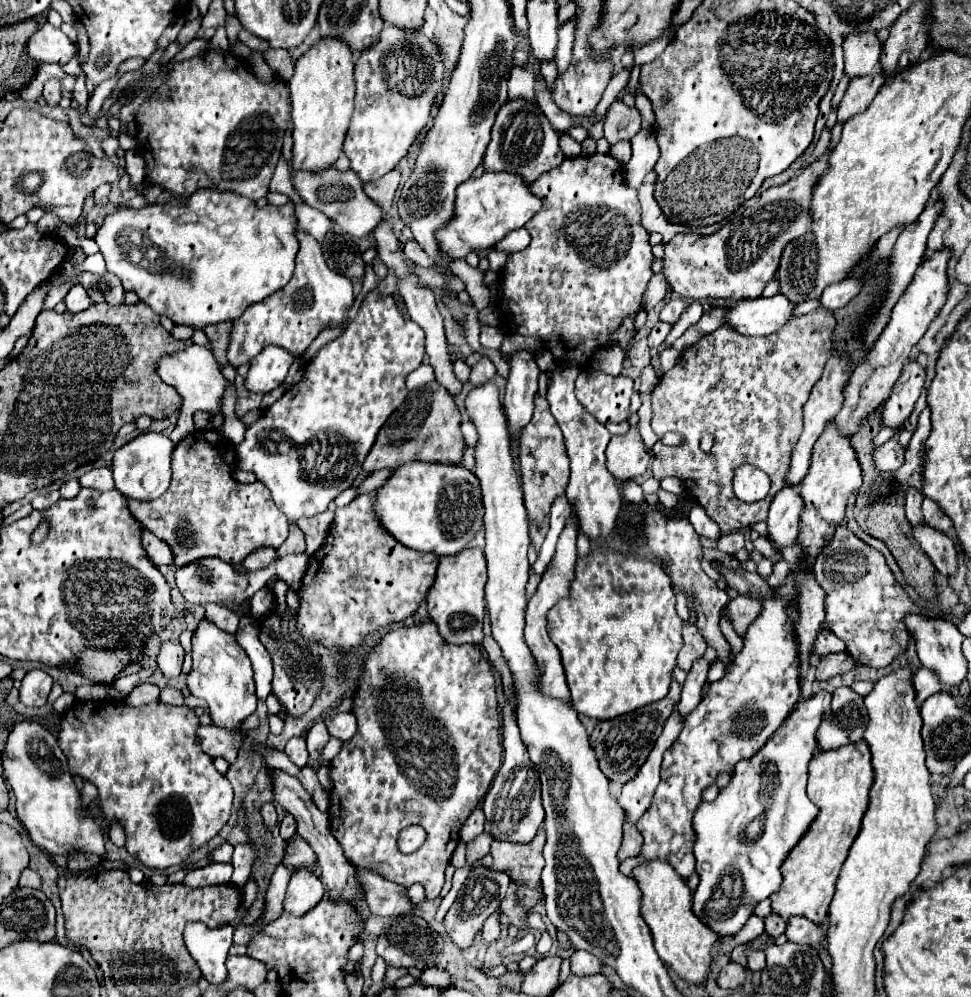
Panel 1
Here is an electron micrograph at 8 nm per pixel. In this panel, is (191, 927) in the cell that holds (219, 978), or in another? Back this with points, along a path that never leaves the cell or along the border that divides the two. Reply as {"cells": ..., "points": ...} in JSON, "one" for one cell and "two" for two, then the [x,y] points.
{"cells":"one","points":[[218,965]]}

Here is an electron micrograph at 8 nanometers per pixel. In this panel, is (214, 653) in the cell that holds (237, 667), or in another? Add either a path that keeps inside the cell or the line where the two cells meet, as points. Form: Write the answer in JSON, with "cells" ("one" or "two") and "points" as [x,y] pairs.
{"cells":"one","points":[[225,663]]}

